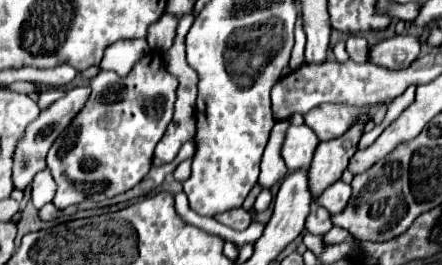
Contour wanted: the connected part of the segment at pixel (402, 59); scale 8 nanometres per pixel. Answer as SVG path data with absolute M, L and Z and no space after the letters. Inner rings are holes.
M397 35L369 49L371 63L389 69L407 67L415 57L419 57L419 53L421 53L421 41L415 35Z

